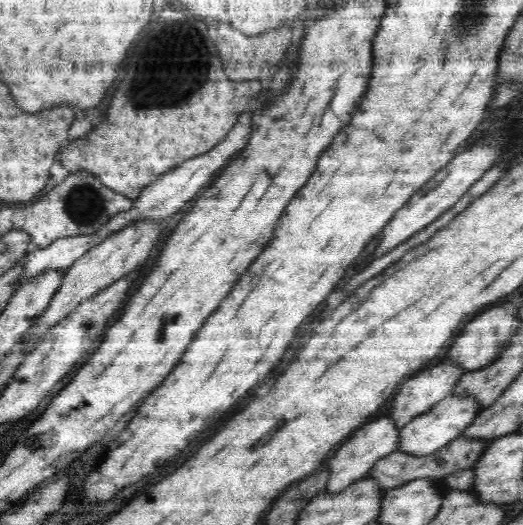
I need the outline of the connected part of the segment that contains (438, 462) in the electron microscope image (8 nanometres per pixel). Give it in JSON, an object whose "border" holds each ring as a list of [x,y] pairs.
{"border":[[[472,438],[455,439],[448,445],[442,446],[433,454],[425,456],[412,456],[412,454],[395,451],[388,454],[385,458],[379,459],[367,472],[366,477],[372,478],[380,488],[391,489],[399,485],[405,485],[407,482],[417,481],[418,479],[446,477],[458,470],[471,469],[492,442],[491,439],[481,441],[472,440]]]}

